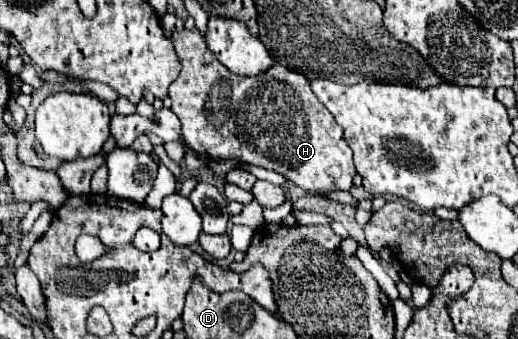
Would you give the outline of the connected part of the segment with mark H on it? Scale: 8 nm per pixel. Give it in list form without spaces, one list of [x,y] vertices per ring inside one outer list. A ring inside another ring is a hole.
[[[173,29],[169,39],[183,65],[179,79],[169,87],[169,97],[173,101],[171,109],[183,125],[183,141],[187,143],[187,147],[191,147],[197,155],[205,155],[211,159],[239,159],[271,169],[285,175],[291,183],[309,193],[351,189],[353,177],[357,175],[351,149],[343,139],[341,127],[327,111],[327,107],[321,105],[305,75],[283,65],[273,65],[269,71],[263,71],[257,77],[233,75],[227,67],[221,67],[221,63],[213,59],[213,53],[209,53],[209,47],[205,47],[199,29]]]

